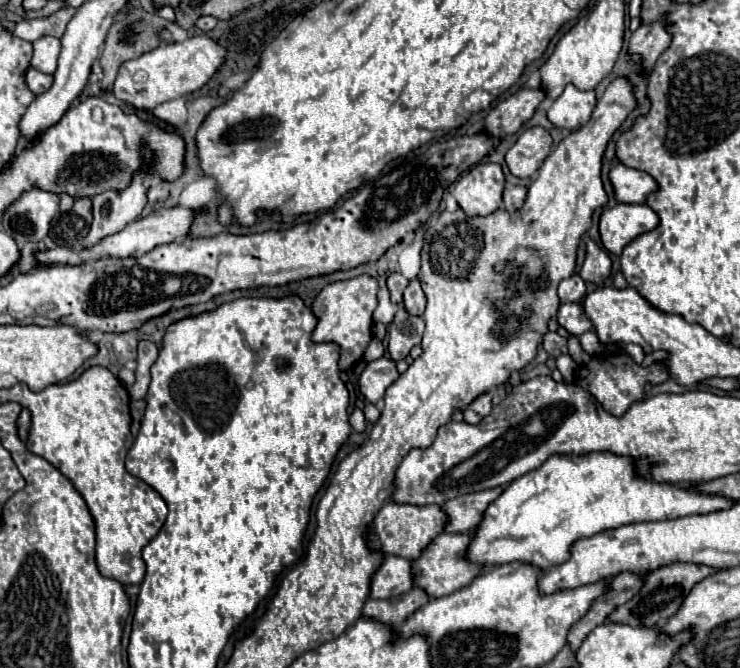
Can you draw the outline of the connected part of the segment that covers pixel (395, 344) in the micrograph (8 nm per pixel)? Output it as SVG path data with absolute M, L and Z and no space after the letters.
M399 306L393 322L387 326L387 334L389 334L387 350L389 350L391 358L395 362L403 360L409 354L409 350L421 342L423 318L413 316L403 306Z

